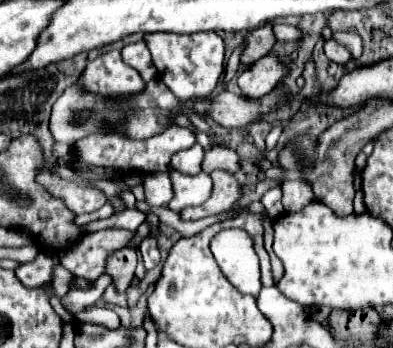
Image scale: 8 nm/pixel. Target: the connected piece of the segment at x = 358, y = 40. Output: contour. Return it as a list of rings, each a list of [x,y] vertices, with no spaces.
[[[347,32],[343,34],[343,42],[338,42],[344,45],[353,55],[355,59],[358,59],[363,51],[362,38],[355,32]]]

